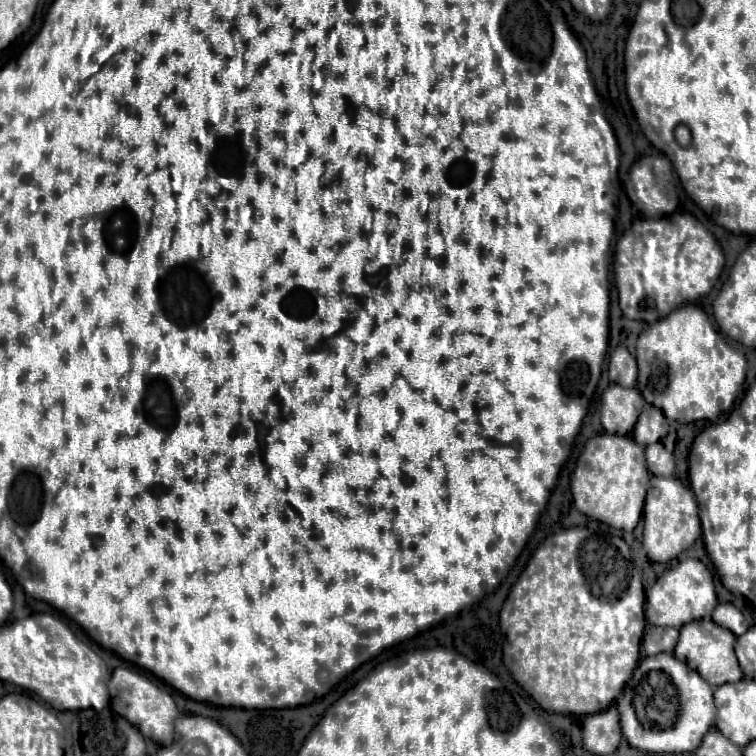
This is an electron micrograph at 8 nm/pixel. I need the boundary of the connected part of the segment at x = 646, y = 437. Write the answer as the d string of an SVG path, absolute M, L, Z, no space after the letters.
M648 405L638 417L632 437L638 445L650 445L650 443L656 443L662 437L666 437L666 433L668 433L668 419L664 417L664 413L660 409Z

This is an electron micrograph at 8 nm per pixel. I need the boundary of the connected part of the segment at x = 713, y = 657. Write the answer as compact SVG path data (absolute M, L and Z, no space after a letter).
M706 617L680 627L680 639L674 649L674 655L680 661L684 661L688 667L698 671L712 687L718 687L724 683L736 683L742 679L742 671L734 655L734 641L736 641L736 635L732 635L732 631L712 623L712 619Z

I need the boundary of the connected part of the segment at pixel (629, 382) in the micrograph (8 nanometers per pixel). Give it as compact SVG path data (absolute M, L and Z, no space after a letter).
M618 345L612 351L608 363L608 375L612 383L620 383L622 387L634 387L638 375L636 359L630 355L630 351L624 345Z

